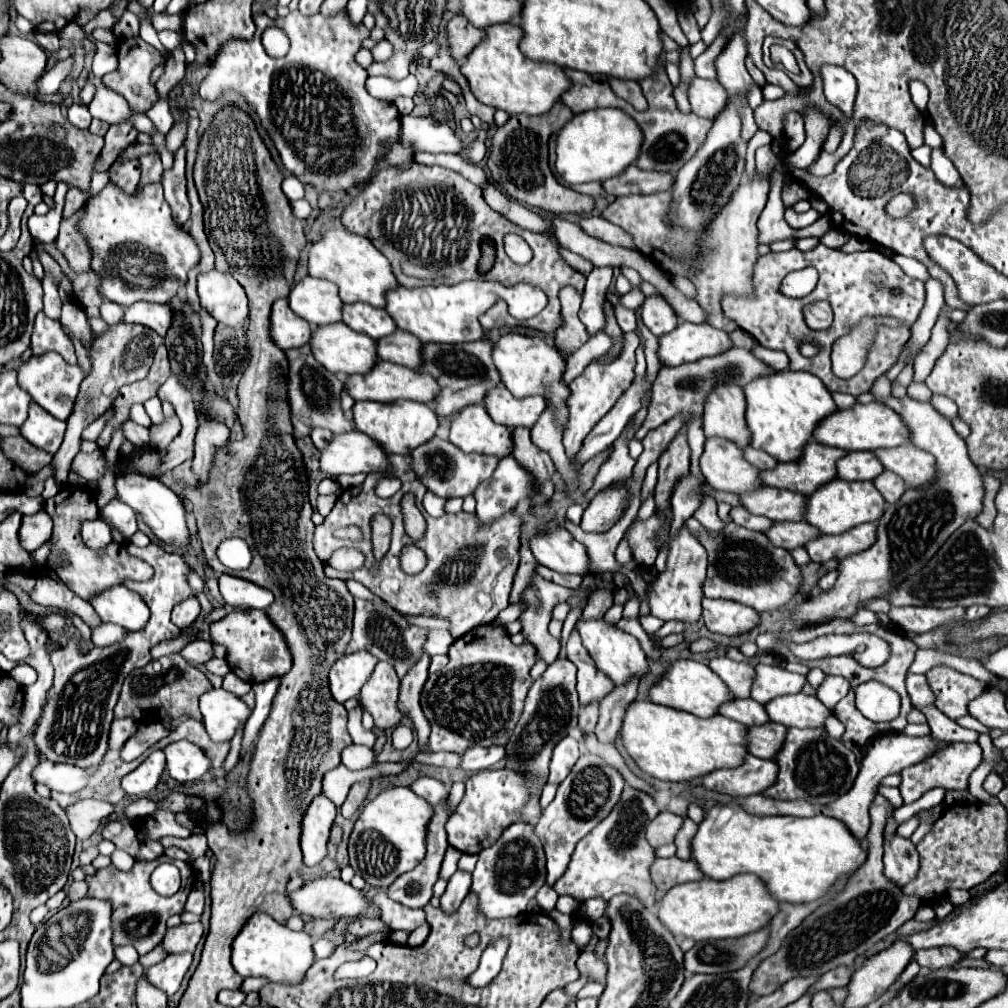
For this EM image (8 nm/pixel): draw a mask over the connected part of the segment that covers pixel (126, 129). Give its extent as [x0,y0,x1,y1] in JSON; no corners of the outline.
[96,124,136,172]

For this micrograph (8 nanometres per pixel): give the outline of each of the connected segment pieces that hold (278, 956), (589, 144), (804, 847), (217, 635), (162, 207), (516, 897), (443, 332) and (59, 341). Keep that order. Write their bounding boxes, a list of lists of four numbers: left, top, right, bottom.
[[232,912,314,986],[556,108,642,186],[692,804,868,904],[210,608,292,684],[78,182,200,306],[470,824,546,918],[386,280,504,344],[32,311,77,364]]

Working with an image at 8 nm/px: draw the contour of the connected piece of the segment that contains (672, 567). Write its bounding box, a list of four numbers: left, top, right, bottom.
[646,526,708,624]

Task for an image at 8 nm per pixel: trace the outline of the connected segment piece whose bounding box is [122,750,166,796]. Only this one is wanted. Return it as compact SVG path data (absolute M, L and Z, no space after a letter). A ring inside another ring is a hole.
M154 750L134 772L122 778L122 788L128 796L142 796L154 790L162 778L166 758L162 750Z

